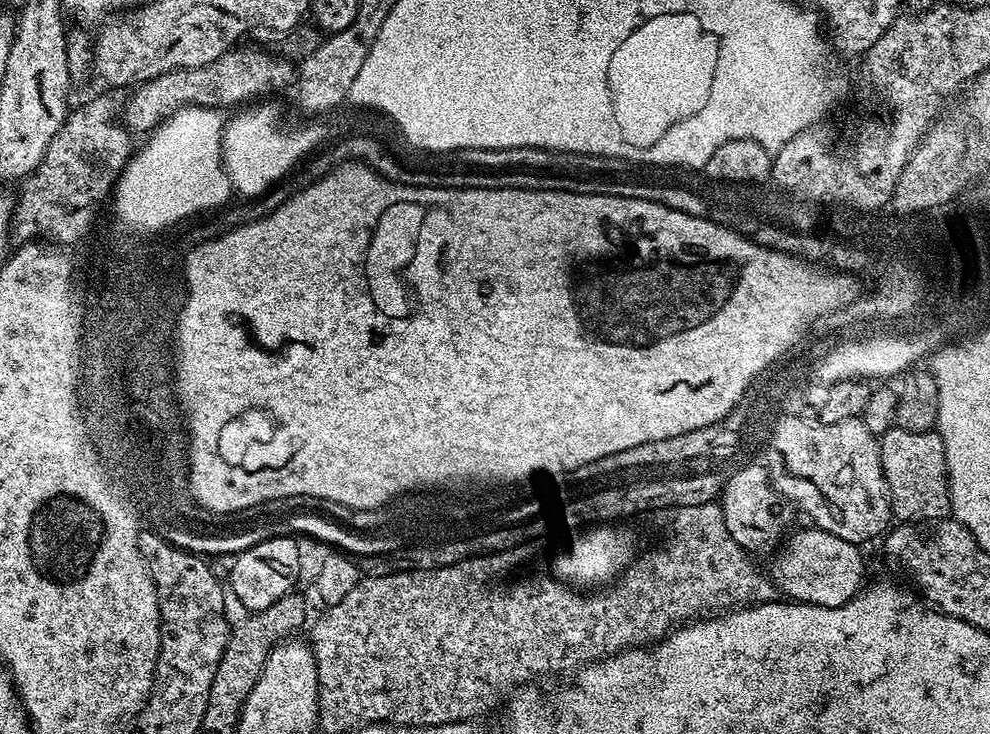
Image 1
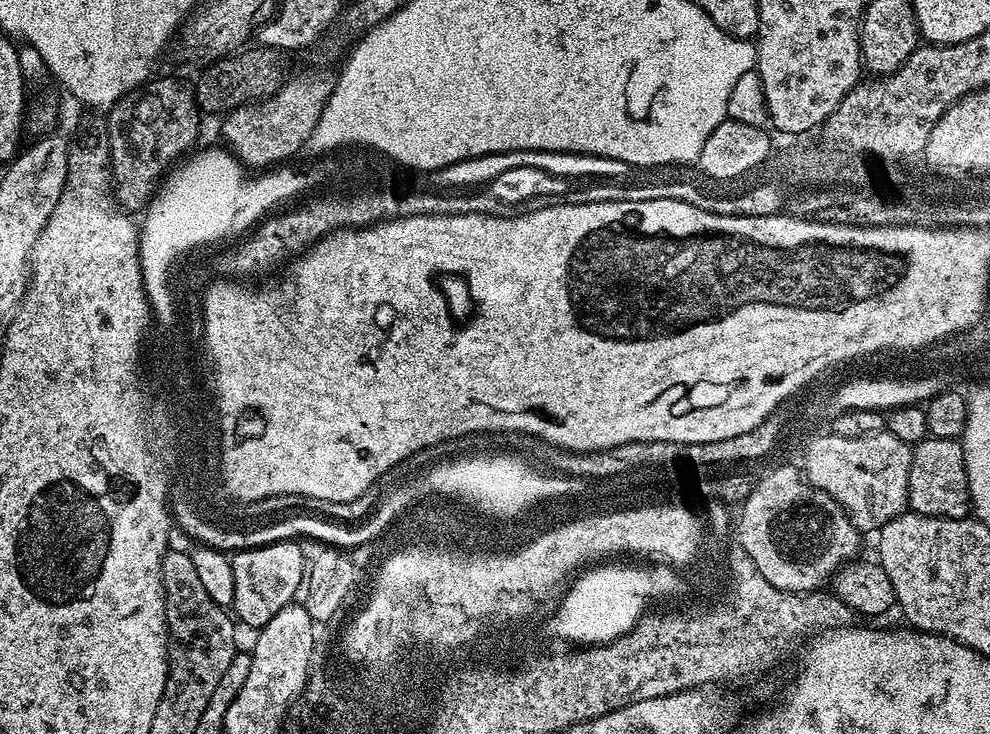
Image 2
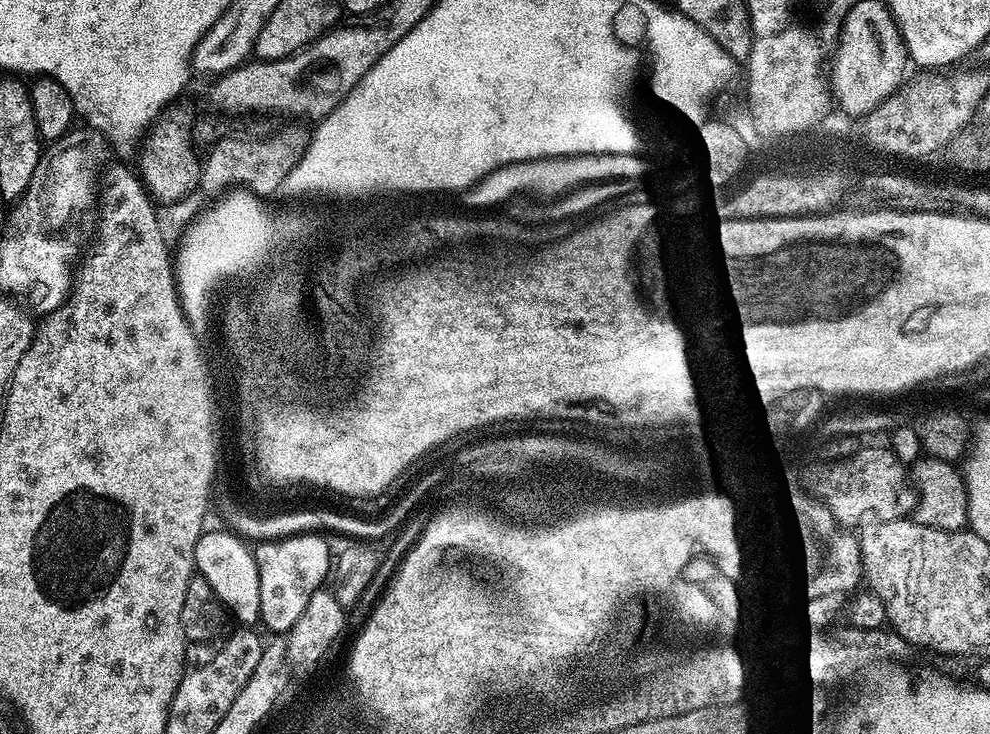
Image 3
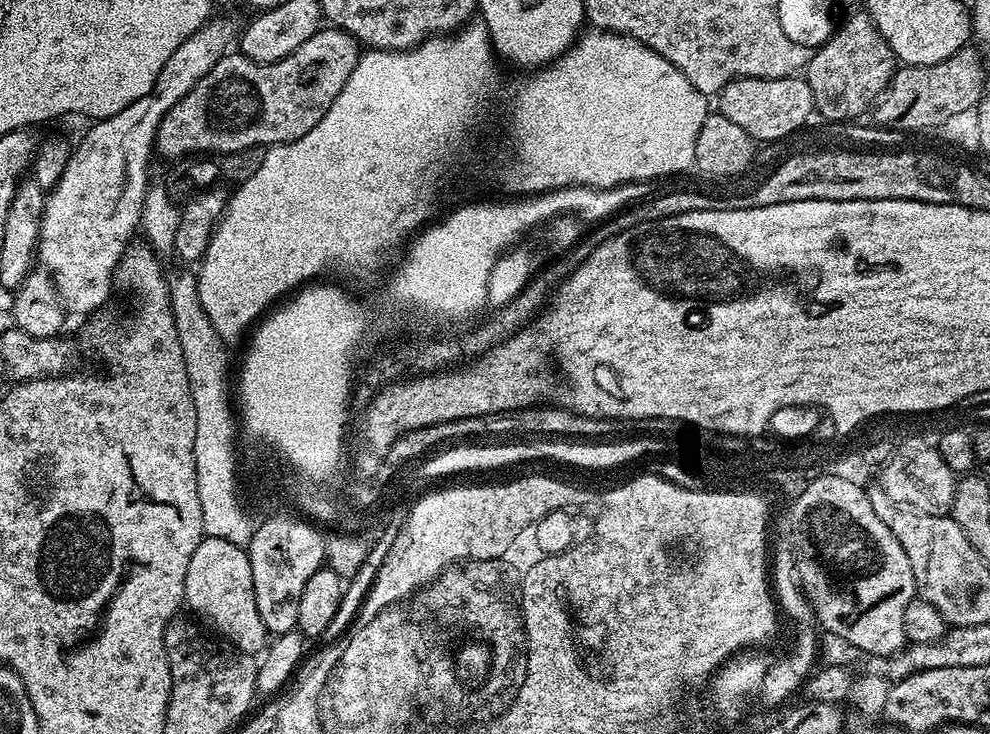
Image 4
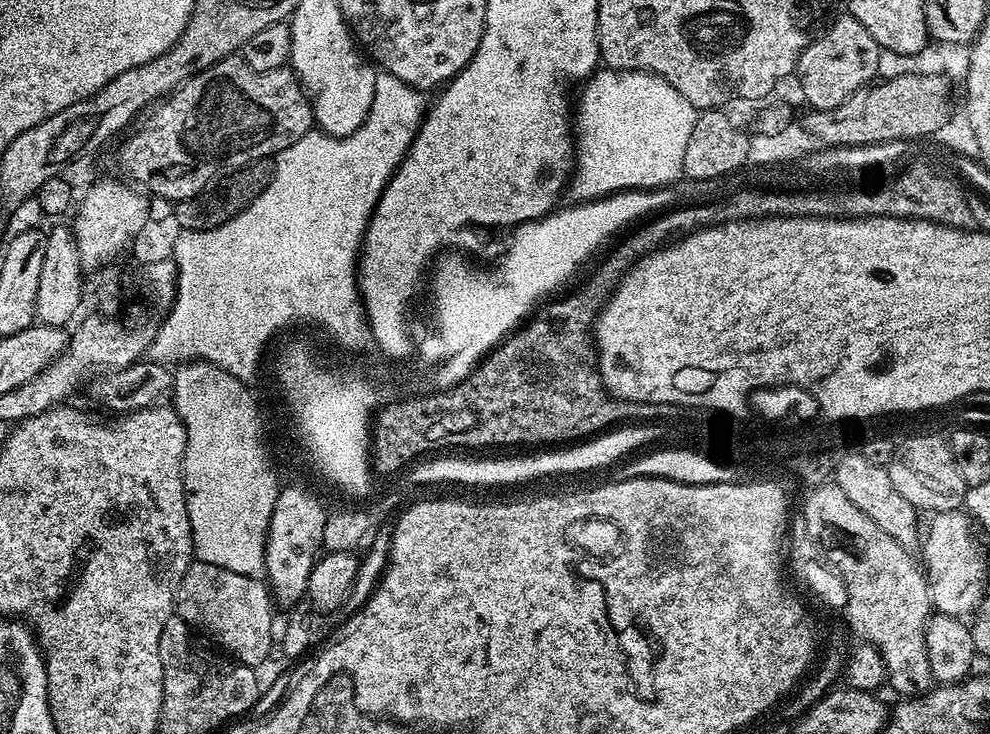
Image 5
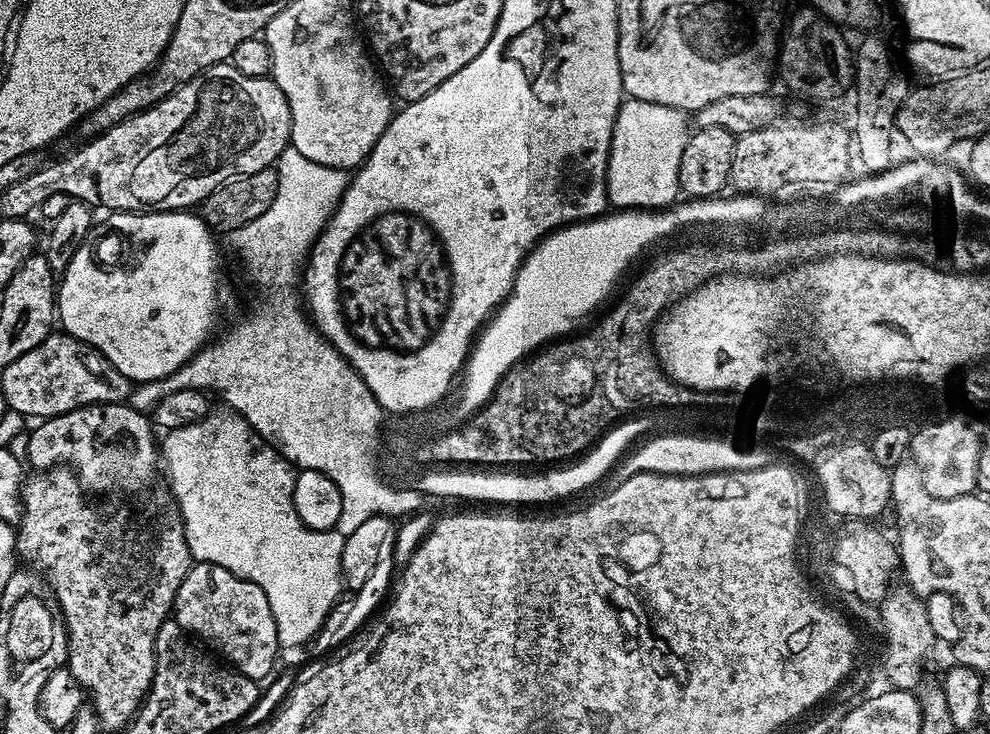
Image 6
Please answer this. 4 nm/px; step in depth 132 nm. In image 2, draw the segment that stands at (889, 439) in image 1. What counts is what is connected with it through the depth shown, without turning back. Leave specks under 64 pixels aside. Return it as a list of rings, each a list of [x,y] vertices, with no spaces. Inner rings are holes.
[[[934,436],[921,440],[912,448],[907,507],[920,516],[962,520],[969,515],[968,475],[964,465],[964,446],[959,439]]]

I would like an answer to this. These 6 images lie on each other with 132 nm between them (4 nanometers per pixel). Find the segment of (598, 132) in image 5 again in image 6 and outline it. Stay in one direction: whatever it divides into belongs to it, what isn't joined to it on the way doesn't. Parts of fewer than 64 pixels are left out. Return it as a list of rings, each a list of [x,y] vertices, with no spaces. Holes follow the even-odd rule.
[[[625,99],[616,114],[608,151],[608,202],[616,210],[659,210],[677,203],[681,195],[678,166],[690,135],[690,120],[683,112],[654,102]]]

